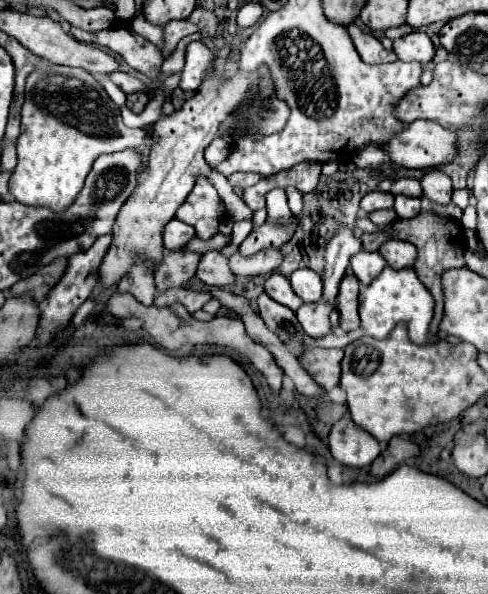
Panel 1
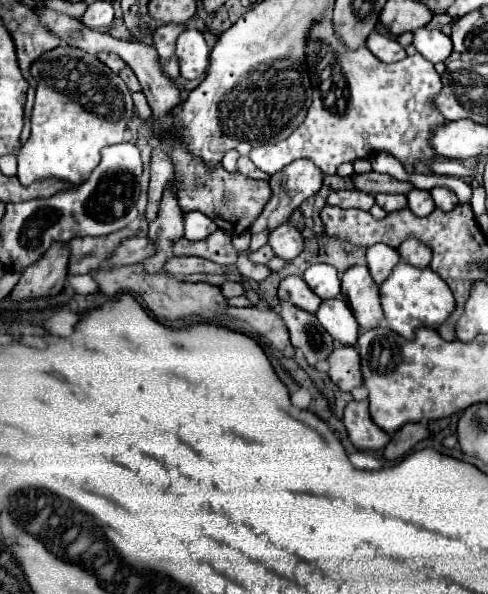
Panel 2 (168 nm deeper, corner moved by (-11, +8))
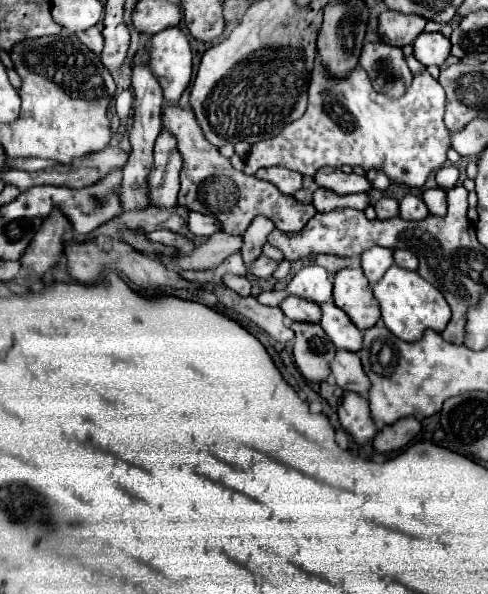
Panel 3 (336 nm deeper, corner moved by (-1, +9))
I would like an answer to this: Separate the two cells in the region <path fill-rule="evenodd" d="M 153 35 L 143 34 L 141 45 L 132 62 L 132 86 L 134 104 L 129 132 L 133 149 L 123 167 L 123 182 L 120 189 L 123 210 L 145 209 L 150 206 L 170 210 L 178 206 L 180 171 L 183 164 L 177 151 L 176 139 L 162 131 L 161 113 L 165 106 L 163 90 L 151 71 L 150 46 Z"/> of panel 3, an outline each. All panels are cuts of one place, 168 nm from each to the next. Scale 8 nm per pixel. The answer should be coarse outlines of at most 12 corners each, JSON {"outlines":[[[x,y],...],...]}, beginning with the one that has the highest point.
{"outlines":[[[153,35],[132,62],[133,149],[123,167],[123,210],[148,207],[163,90],[151,71]],[[160,132],[148,175],[148,205],[178,206],[182,164],[176,139]]]}

